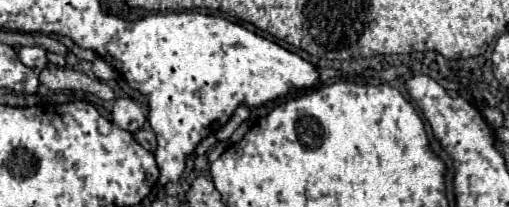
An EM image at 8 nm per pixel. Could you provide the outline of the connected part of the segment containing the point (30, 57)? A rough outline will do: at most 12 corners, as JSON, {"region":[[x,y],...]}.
{"region":[[22,47],[18,57],[26,67],[40,71],[48,65],[42,47]]}

